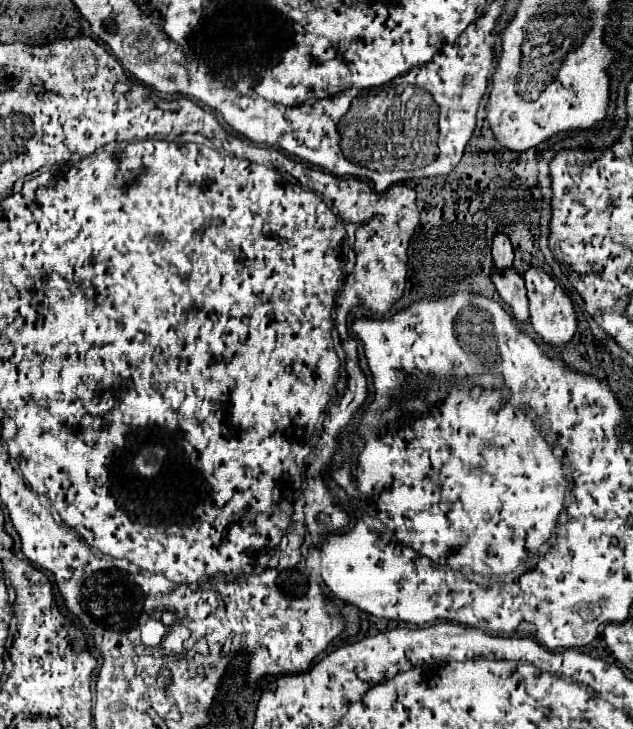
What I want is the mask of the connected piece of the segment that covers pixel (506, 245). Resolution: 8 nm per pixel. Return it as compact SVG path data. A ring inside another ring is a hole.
M497 233L493 237L493 263L495 267L511 267L513 263L513 247L505 233Z

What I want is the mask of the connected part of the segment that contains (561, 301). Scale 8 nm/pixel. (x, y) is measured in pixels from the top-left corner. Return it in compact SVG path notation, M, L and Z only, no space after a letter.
M539 267L527 269L523 273L523 279L525 279L525 287L527 287L527 299L529 299L529 319L535 327L535 331L539 333L539 337L543 341L551 343L553 347L565 347L567 341L571 341L573 333L577 331L577 315L575 315L571 299L557 285L557 281Z

